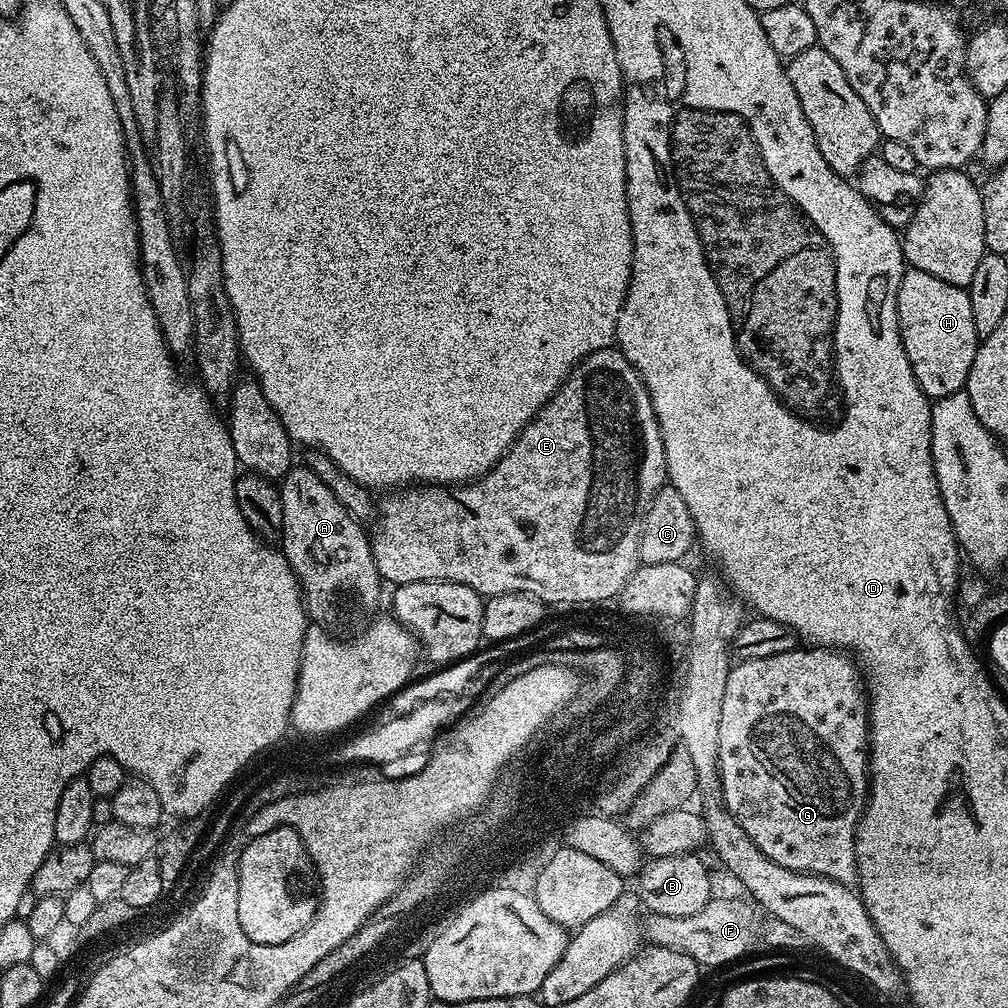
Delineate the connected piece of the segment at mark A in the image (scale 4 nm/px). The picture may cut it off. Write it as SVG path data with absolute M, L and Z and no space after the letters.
M293 466L279 481L280 497L282 498L282 551L287 558L292 573L300 581L300 590L306 605L306 612L315 623L327 626L329 629L344 628L351 620L367 621L373 615L372 611L380 604L380 584L382 577L374 562L372 541L369 533L359 519L351 516L338 502L338 498L307 466Z

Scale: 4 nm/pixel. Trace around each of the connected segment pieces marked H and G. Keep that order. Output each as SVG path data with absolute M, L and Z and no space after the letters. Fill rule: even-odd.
M909 267L898 286L896 309L900 319L900 341L904 343L906 358L923 392L933 401L938 401L944 396L961 391L967 385L970 366L982 339L976 333L974 310L970 306L967 291L950 282L942 282L942 278L934 278L934 274L926 274L922 270Z
M799 646L786 653L772 654L770 657L741 660L729 667L726 695L722 697L722 726L718 726L722 802L740 823L742 830L750 834L754 846L758 846L758 850L762 850L766 858L778 862L778 866L786 866L795 872L825 876L849 886L855 885L858 880L856 831L870 795L870 752L866 747L870 740L870 725L866 696L865 693L864 696L860 693L860 684L862 688L862 676L858 671L857 661L847 651L837 650L832 646Z

